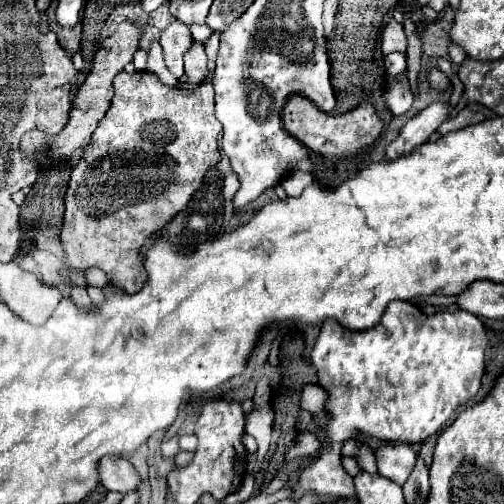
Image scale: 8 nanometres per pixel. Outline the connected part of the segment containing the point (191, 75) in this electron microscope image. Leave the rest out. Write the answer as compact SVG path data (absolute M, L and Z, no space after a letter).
M195 43L185 55L185 81L189 85L201 85L207 77L207 57L201 43Z

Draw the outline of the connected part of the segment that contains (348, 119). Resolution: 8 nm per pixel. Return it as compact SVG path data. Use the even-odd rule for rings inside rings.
M291 95L287 99L283 113L281 113L281 121L287 133L291 133L303 145L307 145L309 149L325 157L349 157L361 151L363 147L367 147L369 143L377 139L383 127L379 117L375 115L375 109L369 103L361 103L357 109L345 115L339 115L339 117L333 117L333 115L319 111L307 97L301 97L301 95Z

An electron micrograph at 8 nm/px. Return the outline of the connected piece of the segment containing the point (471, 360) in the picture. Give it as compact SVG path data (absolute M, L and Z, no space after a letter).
M395 301L395 303L389 303L387 305L387 311L383 315L383 319L379 321L377 327L373 327L371 331L343 331L343 327L339 327L339 323L323 323L321 327L321 333L315 341L315 347L311 351L311 365L317 369L317 377L319 377L319 385L327 391L327 403L325 403L325 413L329 415L327 423L321 427L321 433L323 433L323 449L319 451L317 457L313 457L309 463L303 465L301 473L299 473L299 479L297 483L291 487L293 495L291 499L301 499L303 495L307 493L315 493L315 495L331 495L331 497L357 497L355 493L355 483L353 483L353 477L343 469L343 463L341 463L341 449L343 449L343 443L353 439L353 437L359 437L359 435L369 435L369 437L375 437L375 439L381 439L385 443L391 443L391 441L413 441L413 443L421 443L425 441L427 437L435 435L451 417L453 413L457 411L457 407L465 405L467 401L471 401L479 387L481 387L481 377L483 377L483 369L485 369L485 347L487 347L489 339L487 339L487 333L485 333L485 327L483 323L467 313L467 311L441 311L441 313L435 313L435 315L425 315L421 313L421 309L409 301Z

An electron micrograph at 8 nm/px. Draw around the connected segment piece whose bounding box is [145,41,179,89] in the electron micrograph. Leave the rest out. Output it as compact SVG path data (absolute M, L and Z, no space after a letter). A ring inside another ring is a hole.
M157 41L151 43L151 47L147 49L147 55L149 55L149 61L147 61L145 71L157 75L159 81L163 81L165 87L179 89L179 81L177 81L177 79L167 71L167 67L165 67L165 61L163 61L163 55L161 55L161 45L159 45Z

